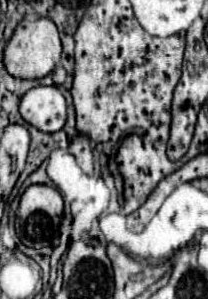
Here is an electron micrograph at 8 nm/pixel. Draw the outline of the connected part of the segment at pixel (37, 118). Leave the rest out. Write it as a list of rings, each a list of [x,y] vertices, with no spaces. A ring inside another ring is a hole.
[[[57,86],[31,88],[21,98],[19,112],[25,122],[43,132],[57,132],[67,120],[67,104]]]

